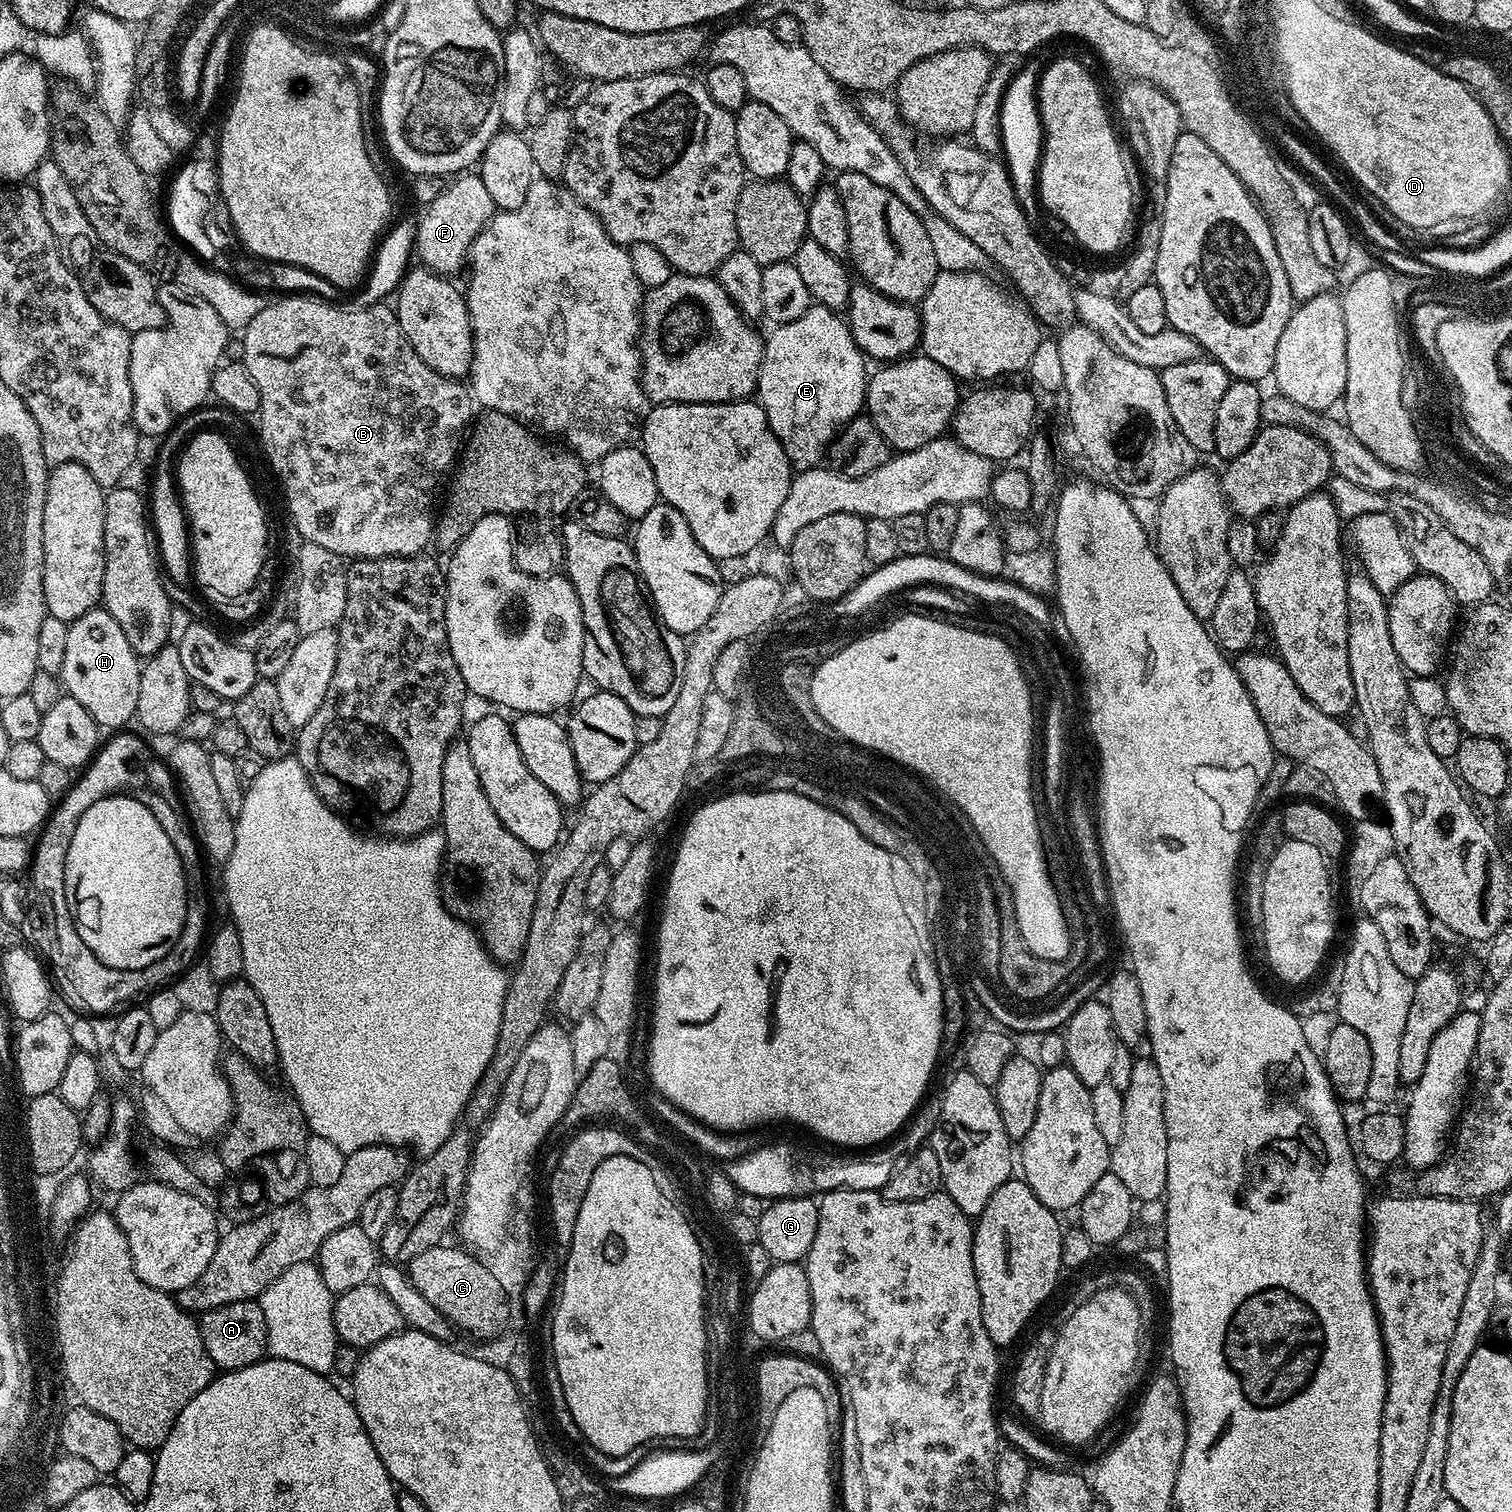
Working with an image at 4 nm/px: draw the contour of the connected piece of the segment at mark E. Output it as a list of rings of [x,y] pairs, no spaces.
[[[813,303],[802,318],[777,324],[771,330],[773,332],[767,333],[764,342],[755,395],[758,403],[764,407],[770,430],[774,430],[778,442],[782,442],[782,450],[786,450],[789,462],[797,469],[807,469],[819,465],[837,432],[855,416],[861,415],[866,404],[870,372],[864,369],[866,357],[854,342],[845,317],[833,309]]]

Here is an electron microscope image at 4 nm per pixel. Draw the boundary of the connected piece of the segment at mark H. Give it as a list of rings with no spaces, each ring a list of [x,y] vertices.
[[[103,606],[91,608],[86,614],[82,614],[82,618],[69,623],[66,634],[66,658],[62,658],[62,670],[59,675],[62,688],[67,695],[82,702],[82,706],[86,706],[90,718],[94,718],[94,722],[100,725],[101,729],[120,730],[123,729],[120,728],[123,724],[133,723],[138,706],[141,667],[141,657],[136,655],[130,642],[126,642],[126,634],[122,634],[122,626],[118,626],[118,622]]]

